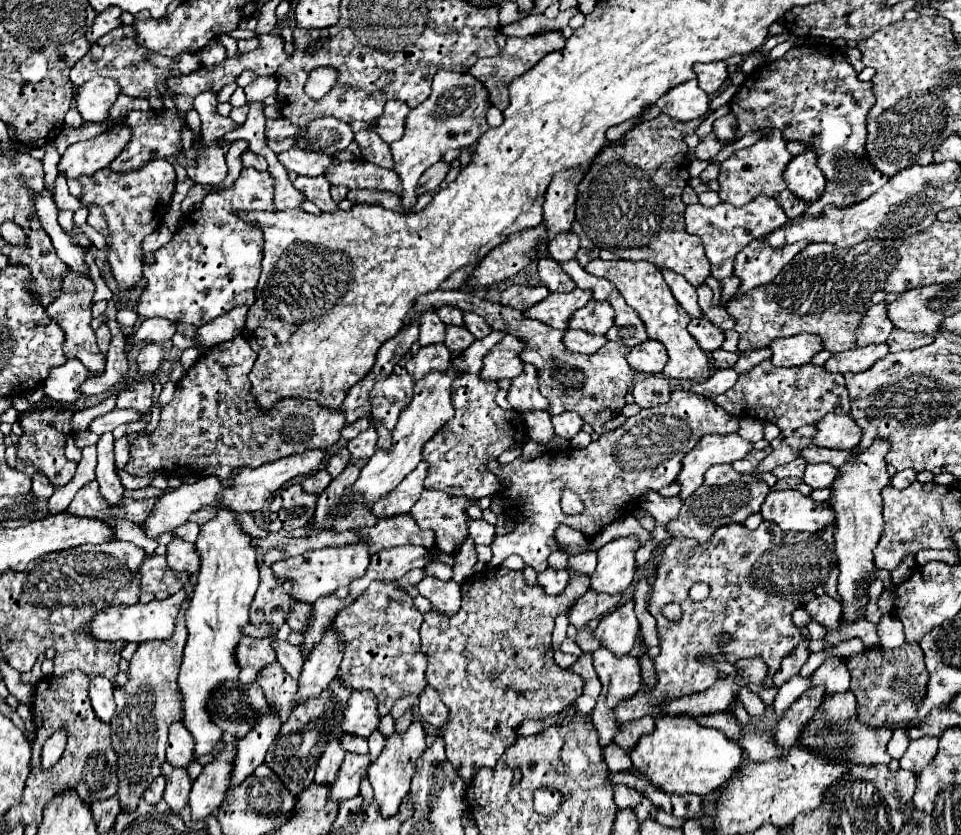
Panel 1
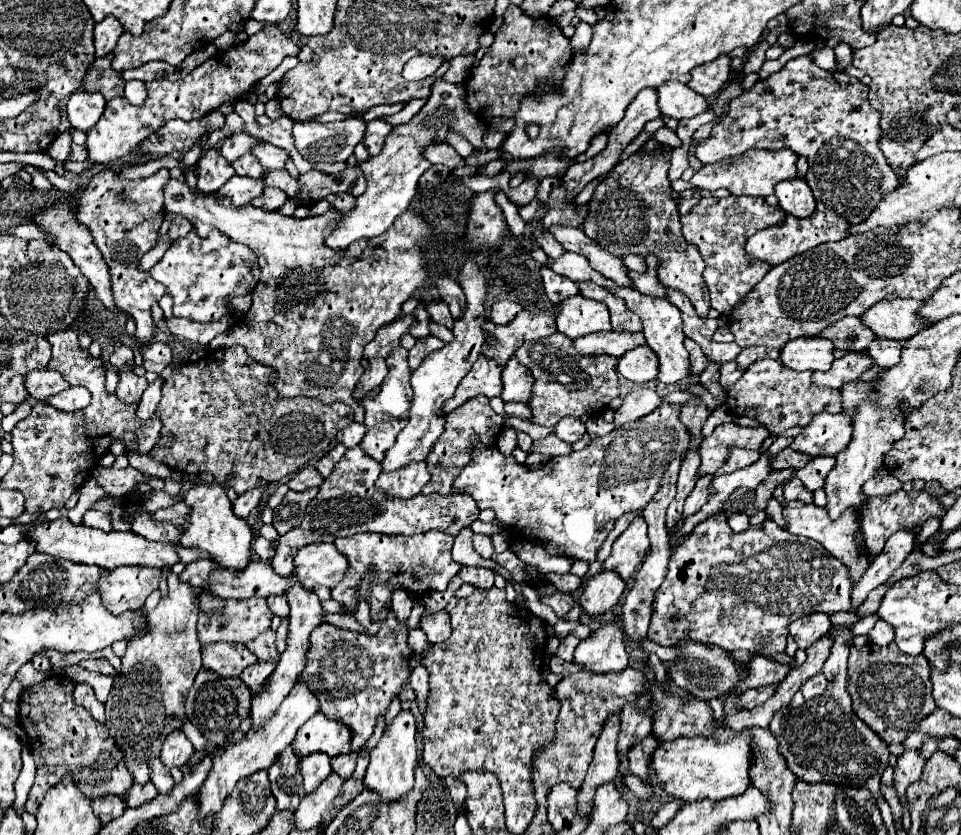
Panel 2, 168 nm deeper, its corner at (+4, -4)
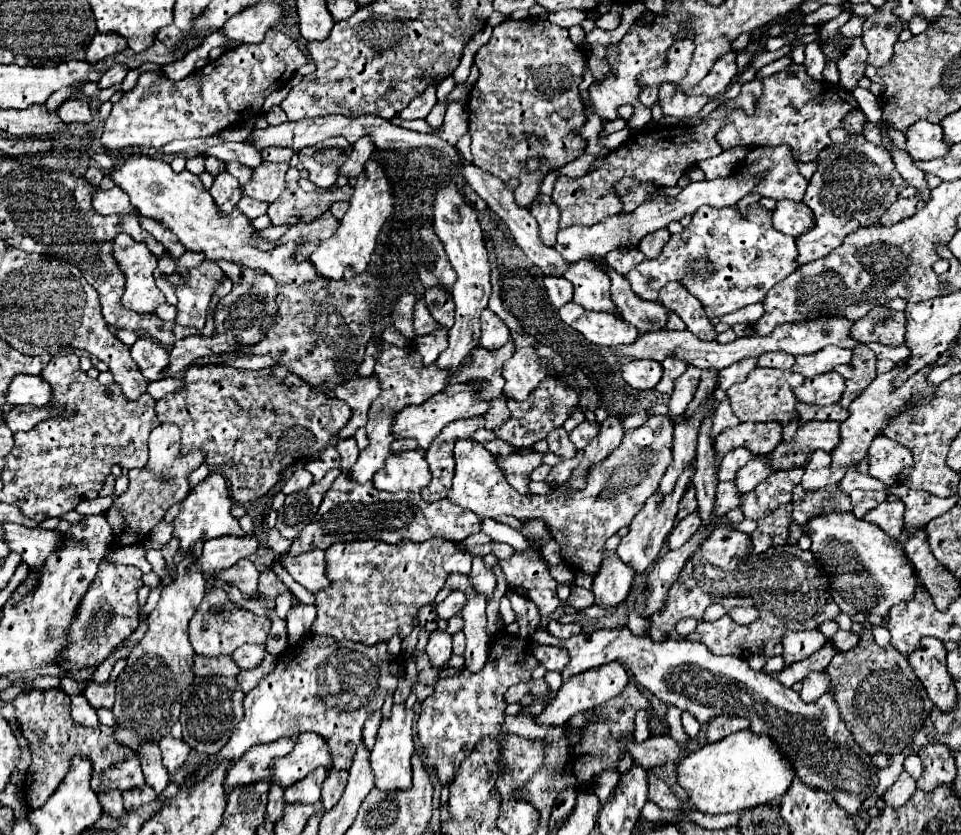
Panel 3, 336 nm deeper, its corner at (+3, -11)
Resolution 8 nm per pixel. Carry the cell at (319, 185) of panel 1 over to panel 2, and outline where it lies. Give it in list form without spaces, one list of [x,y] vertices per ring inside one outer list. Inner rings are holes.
[[[270,170],[264,176],[264,186],[280,188],[288,198],[294,198],[298,194],[298,182],[288,174],[288,170]]]

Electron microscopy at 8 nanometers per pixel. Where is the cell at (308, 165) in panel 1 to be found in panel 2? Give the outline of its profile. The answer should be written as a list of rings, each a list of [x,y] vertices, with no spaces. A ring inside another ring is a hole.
[[[264,142],[262,144],[256,144],[256,148],[252,148],[252,154],[260,160],[260,164],[264,168],[270,168],[270,170],[284,168],[284,162],[290,158],[284,150],[276,148],[272,144],[264,144]]]

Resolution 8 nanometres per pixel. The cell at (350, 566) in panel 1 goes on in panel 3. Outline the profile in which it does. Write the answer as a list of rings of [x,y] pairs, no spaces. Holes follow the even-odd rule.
[[[309,551],[305,555],[281,555],[279,557],[281,565],[289,571],[289,575],[301,583],[307,591],[317,593],[327,587],[331,587],[331,579],[325,573],[325,563],[323,563],[323,551]]]

